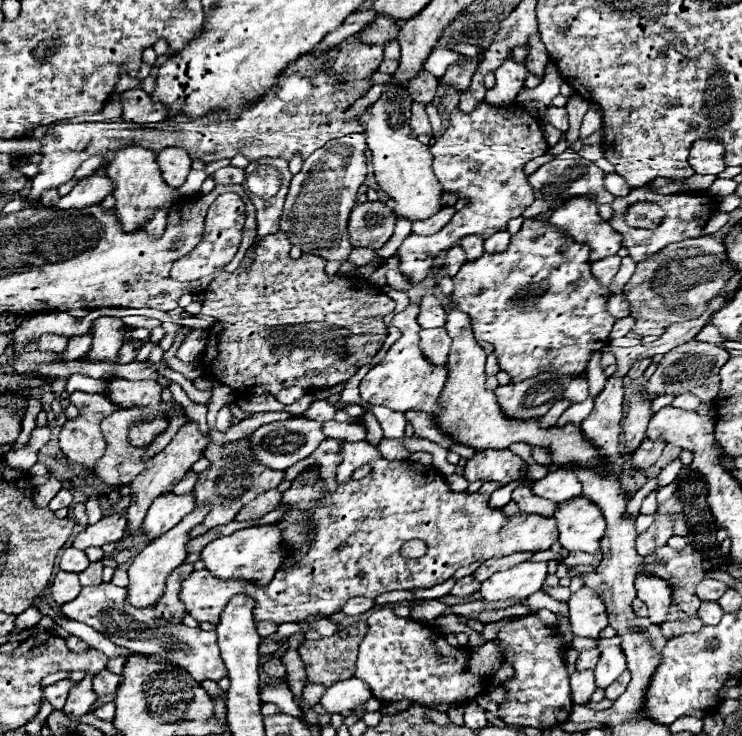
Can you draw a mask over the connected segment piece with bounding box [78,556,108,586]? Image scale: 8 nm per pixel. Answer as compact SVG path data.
M104 556L100 562L92 562L82 574L78 574L82 586L96 586L96 584L102 582L102 568L104 568L106 558L108 558L108 556Z

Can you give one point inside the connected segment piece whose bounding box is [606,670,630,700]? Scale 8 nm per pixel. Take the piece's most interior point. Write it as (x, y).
(616, 688)

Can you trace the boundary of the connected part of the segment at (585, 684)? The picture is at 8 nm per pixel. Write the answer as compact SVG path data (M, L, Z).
M593 670L575 671L569 677L571 687L571 697L576 704L588 702L596 688Z

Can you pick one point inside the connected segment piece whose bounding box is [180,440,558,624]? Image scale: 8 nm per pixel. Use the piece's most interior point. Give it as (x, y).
(358, 529)

